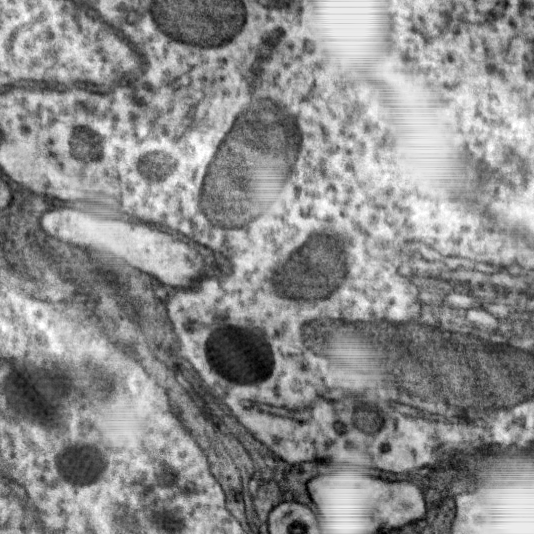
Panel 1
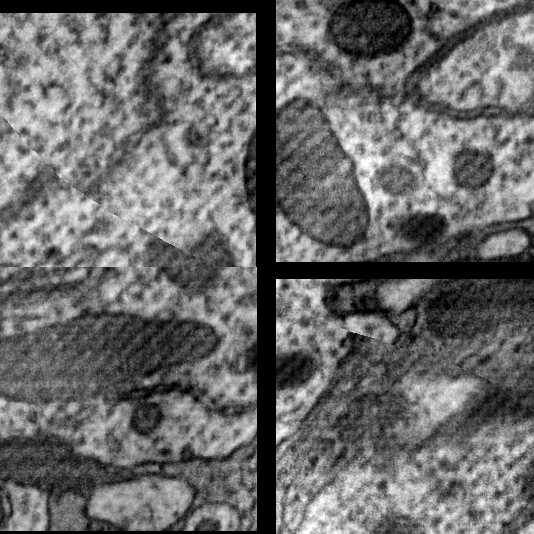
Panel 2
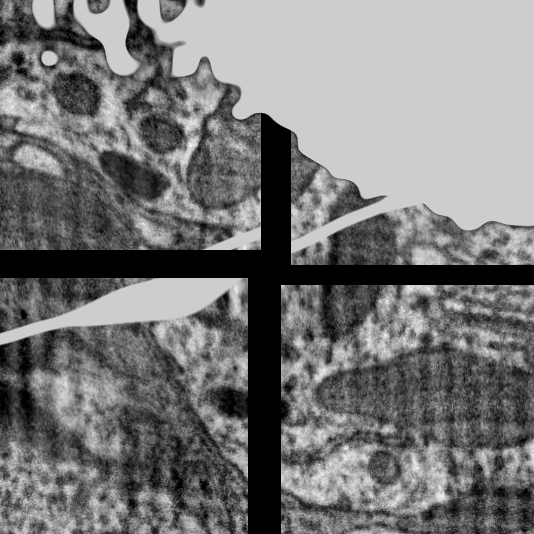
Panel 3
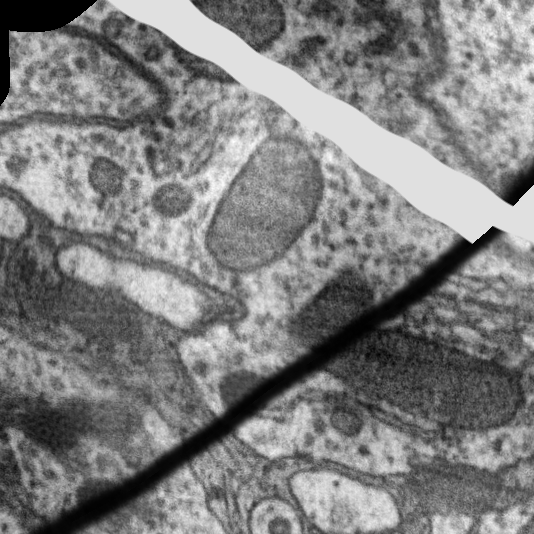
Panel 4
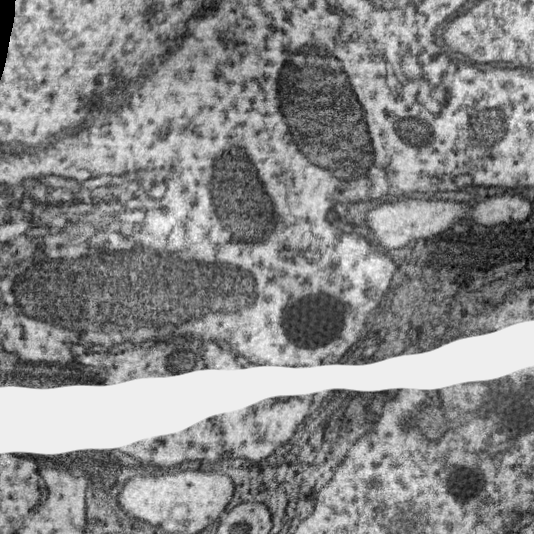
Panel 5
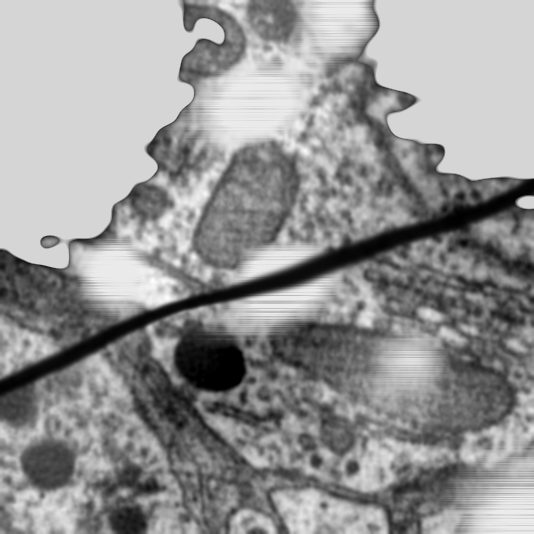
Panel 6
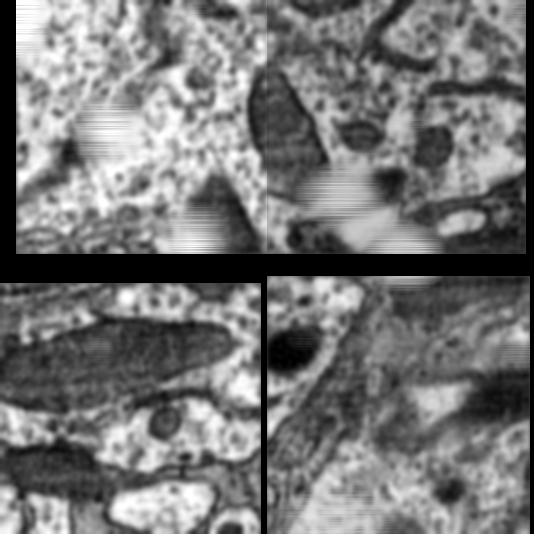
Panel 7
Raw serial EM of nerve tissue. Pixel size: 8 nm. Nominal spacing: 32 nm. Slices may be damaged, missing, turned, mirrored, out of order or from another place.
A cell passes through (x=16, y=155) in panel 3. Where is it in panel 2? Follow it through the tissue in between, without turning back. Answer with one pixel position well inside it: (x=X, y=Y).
(x=508, y=243)

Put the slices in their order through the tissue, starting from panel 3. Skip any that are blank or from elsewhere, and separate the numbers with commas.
3, 2, 7, 5, 4, 1, 6

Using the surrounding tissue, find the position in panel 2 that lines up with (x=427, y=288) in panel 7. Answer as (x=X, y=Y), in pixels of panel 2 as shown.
(x=462, y=305)

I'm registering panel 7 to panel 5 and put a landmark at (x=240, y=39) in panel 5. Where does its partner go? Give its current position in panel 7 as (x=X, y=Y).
(x=208, y=78)

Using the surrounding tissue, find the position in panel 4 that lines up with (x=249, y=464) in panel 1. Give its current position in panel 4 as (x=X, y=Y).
(x=230, y=462)

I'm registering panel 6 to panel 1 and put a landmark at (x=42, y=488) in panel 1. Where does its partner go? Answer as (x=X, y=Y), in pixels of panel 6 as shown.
(x=8, y=490)

